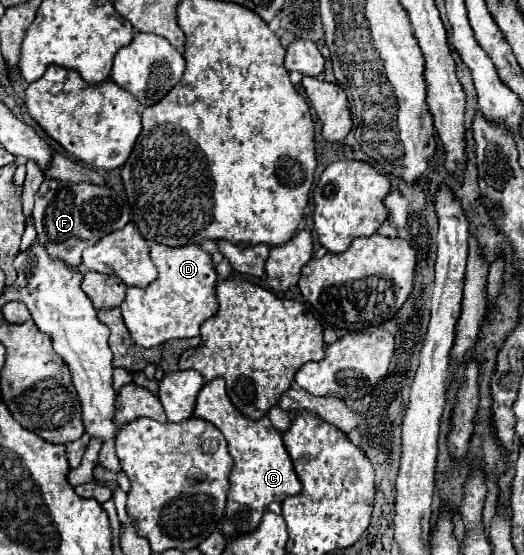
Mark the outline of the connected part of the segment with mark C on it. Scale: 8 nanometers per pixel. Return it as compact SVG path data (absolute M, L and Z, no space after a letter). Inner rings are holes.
M212 379L208 381L198 397L196 397L196 417L202 417L216 425L222 435L228 441L228 451L234 459L234 467L230 473L230 491L228 491L228 505L226 505L226 521L224 521L224 537L240 535L252 531L264 513L264 509L272 503L286 499L288 495L300 493L300 481L294 475L294 467L290 461L290 455L286 453L286 447L282 443L282 435L274 429L268 417L262 417L258 421L252 421L244 417L226 395L224 379ZM232 505L236 507L230 507Z

